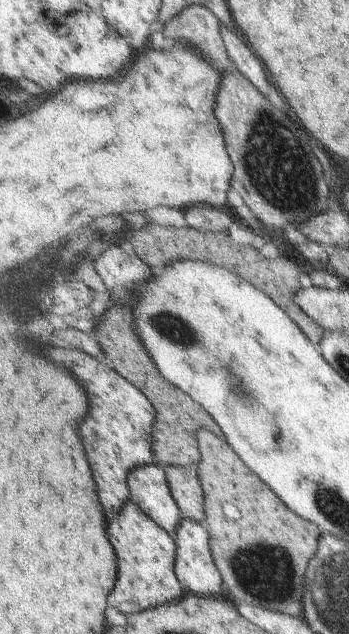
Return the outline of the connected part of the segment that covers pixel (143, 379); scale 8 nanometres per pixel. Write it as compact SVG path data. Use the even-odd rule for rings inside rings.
M111 304L96 324L93 338L101 344L103 352L109 358L109 364L117 369L127 380L130 380L141 392L148 396L156 408L156 428L153 430L152 451L156 462L163 467L169 465L199 464L201 462L198 432L201 429L213 430L223 434L221 427L215 424L215 419L192 396L181 388L170 383L157 368L156 362L147 352L138 336L138 327L132 321L132 315L123 305Z

